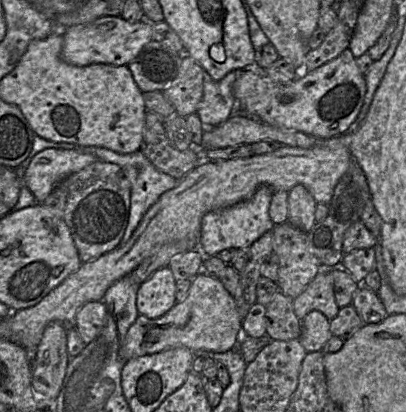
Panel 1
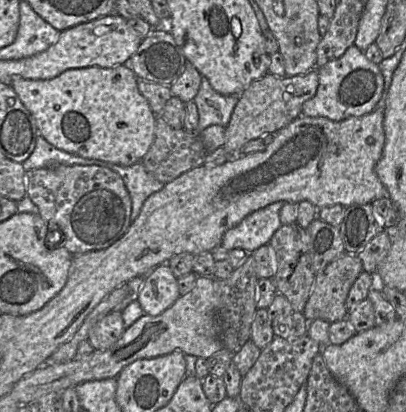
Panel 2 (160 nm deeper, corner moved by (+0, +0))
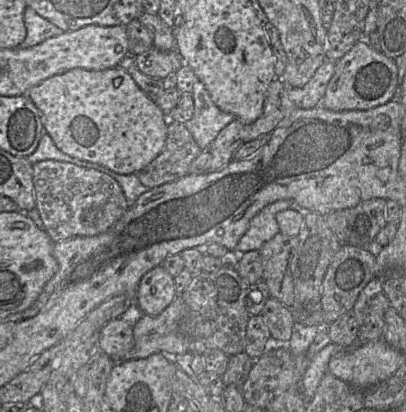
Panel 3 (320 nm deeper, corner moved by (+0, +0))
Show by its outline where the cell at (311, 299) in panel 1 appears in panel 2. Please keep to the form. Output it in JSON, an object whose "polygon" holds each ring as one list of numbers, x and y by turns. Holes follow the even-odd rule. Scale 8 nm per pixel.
{"polygon":[[343,254,316,275,303,315,310,322,322,319,330,324,347,317,348,292,363,271,357,255]]}

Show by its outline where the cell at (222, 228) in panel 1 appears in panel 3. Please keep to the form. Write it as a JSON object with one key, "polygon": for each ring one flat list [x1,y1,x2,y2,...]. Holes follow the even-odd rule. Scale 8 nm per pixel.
{"polygon":[[278,200,264,207,251,219,249,227,239,240,235,251,238,254,259,251,265,242,280,232,276,214,289,208,300,210,300,207,291,200]]}

